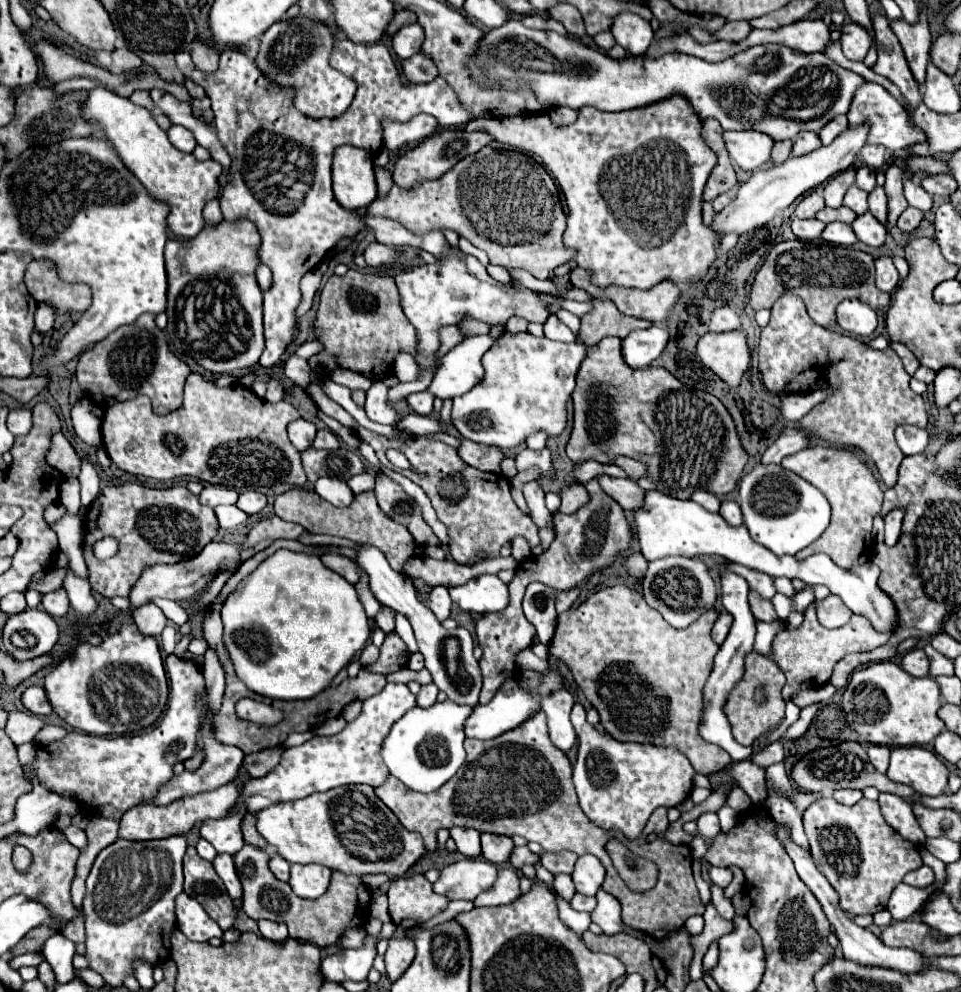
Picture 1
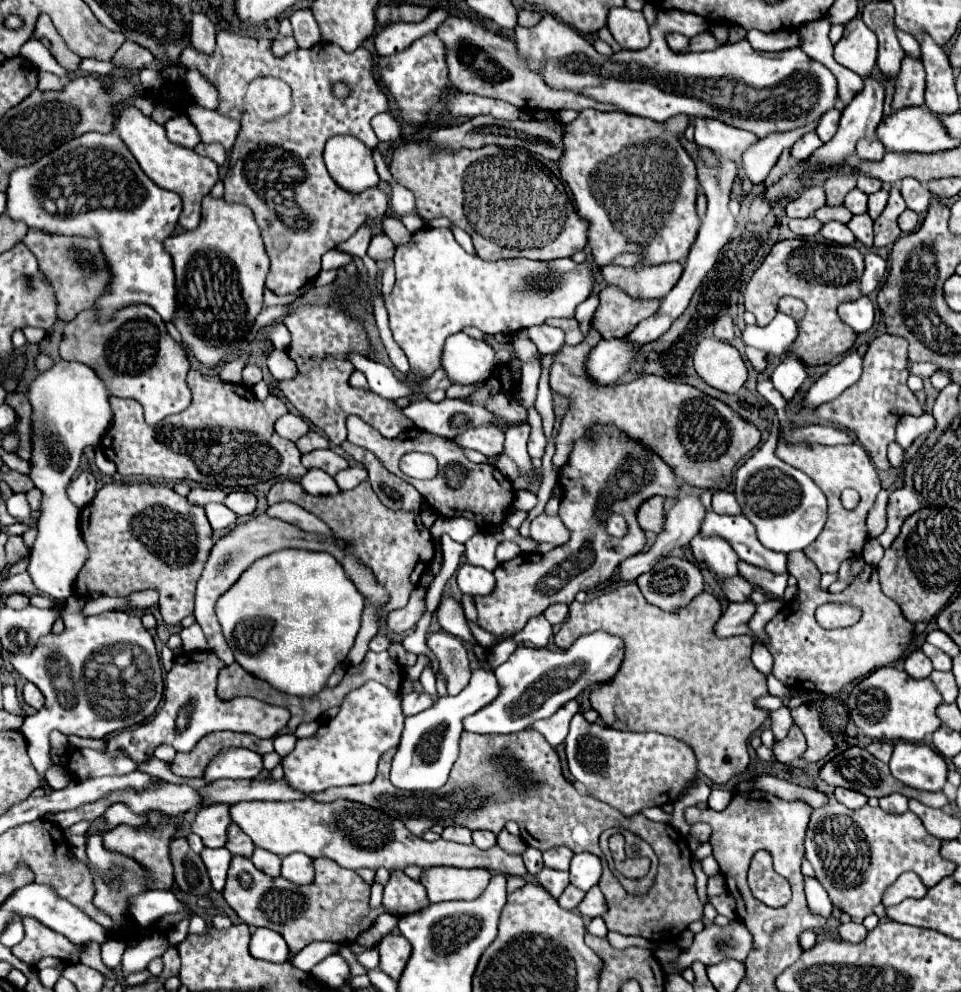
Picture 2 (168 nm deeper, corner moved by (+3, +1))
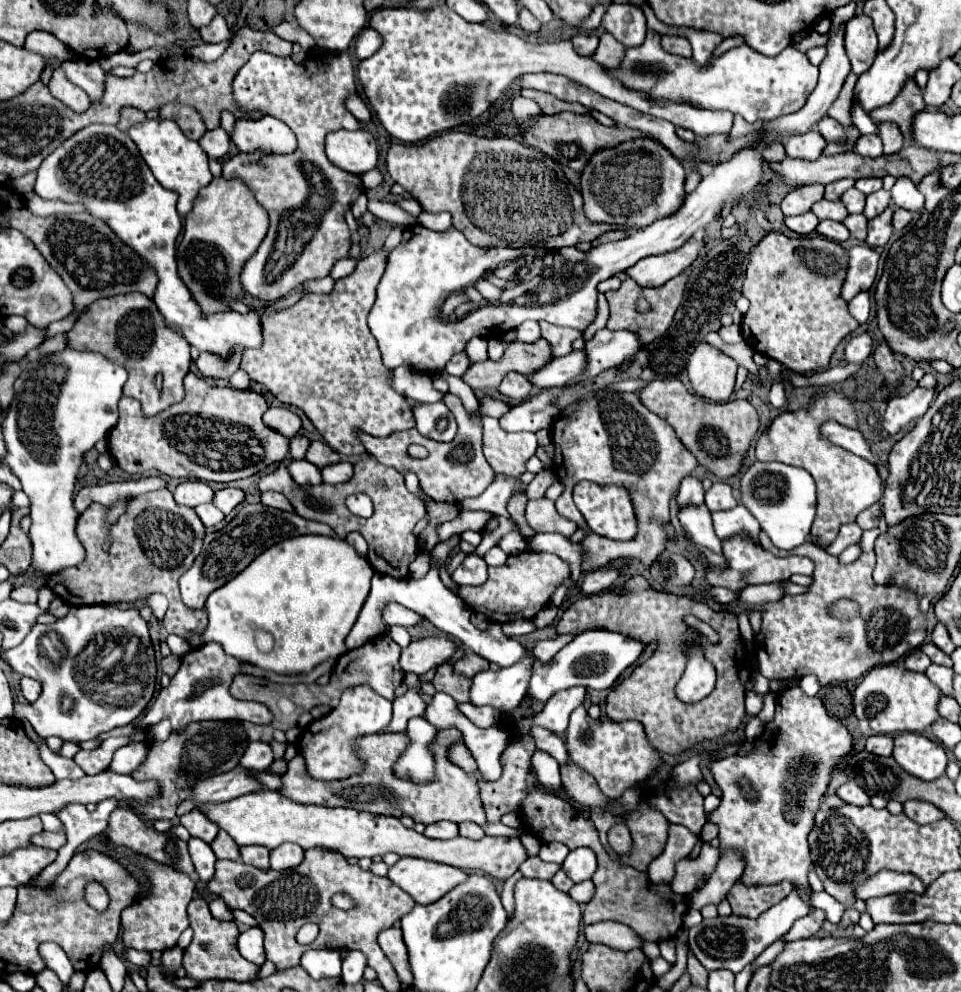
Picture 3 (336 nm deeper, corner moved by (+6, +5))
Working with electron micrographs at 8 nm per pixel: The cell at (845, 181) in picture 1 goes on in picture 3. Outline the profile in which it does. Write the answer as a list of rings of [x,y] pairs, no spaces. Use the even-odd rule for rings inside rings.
[[[842,178],[842,180],[830,182],[830,184],[826,184],[824,198],[828,198],[828,200],[840,200],[842,192],[848,190],[848,188],[852,188],[852,186],[854,186],[854,180],[852,178]]]

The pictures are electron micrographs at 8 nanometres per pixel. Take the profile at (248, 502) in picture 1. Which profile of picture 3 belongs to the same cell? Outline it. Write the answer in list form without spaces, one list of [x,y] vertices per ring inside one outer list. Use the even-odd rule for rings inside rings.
[[[224,488],[214,494],[212,500],[224,514],[230,514],[238,504],[244,502],[244,492],[240,488]]]

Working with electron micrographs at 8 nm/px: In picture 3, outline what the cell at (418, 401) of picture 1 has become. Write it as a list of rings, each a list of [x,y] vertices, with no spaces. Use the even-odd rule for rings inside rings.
[[[460,352],[460,354],[456,354],[456,356],[452,356],[452,360],[446,364],[446,372],[448,374],[452,374],[452,376],[462,376],[466,370],[468,370],[468,358]]]

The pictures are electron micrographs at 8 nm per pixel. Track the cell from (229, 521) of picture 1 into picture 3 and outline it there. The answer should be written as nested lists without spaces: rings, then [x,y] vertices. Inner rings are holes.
[[[212,502],[200,504],[200,506],[196,506],[194,510],[196,510],[196,514],[200,516],[200,520],[202,520],[206,526],[216,526],[218,522],[224,520],[224,514],[222,514]]]

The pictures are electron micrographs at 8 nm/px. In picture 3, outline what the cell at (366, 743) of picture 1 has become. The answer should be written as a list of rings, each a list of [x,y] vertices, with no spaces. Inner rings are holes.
[[[354,686],[344,690],[340,704],[330,714],[314,720],[302,730],[298,740],[298,750],[306,760],[306,770],[314,780],[334,782],[360,776],[364,770],[364,760],[358,756],[356,740],[360,736],[378,734],[392,722],[392,702],[378,696],[370,686]]]

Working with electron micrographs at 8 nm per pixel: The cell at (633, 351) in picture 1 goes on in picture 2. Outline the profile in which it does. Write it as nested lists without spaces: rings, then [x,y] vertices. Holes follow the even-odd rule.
[[[625,338],[601,340],[587,356],[587,376],[597,384],[611,384],[629,370],[629,364],[635,360],[637,352],[639,348]]]

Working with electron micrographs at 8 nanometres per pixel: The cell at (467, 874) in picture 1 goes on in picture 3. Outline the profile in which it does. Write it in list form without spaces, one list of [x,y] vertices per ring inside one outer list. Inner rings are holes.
[[[400,858],[390,866],[388,878],[408,892],[418,904],[432,904],[452,888],[468,880],[468,874],[460,868],[420,858]]]

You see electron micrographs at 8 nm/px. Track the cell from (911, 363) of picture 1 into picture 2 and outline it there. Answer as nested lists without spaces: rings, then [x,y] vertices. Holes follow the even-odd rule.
[[[909,362],[909,370],[911,370],[911,374],[917,374],[917,376],[921,376],[921,378],[929,378],[933,372],[937,372],[937,364],[913,364],[913,362]]]

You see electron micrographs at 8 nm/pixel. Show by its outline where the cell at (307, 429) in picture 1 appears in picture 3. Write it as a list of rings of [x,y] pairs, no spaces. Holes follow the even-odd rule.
[[[280,406],[280,408],[268,408],[264,414],[264,424],[276,432],[280,432],[286,438],[292,438],[302,428],[298,414],[292,410]]]

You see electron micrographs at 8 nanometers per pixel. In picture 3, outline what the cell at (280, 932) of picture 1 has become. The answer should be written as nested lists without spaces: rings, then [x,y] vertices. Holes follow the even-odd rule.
[[[248,928],[246,932],[242,932],[238,938],[238,950],[246,960],[262,966],[266,962],[264,932],[260,928]]]

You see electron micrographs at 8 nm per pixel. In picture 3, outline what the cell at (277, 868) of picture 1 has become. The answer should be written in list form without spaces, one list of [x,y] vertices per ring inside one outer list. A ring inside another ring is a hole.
[[[240,846],[242,862],[260,870],[270,870],[270,850],[264,846]]]

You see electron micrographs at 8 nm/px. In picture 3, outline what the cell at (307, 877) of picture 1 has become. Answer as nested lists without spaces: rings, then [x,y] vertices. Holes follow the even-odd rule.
[[[282,844],[280,848],[270,852],[270,866],[274,870],[290,870],[296,868],[304,860],[304,850],[296,844]]]

